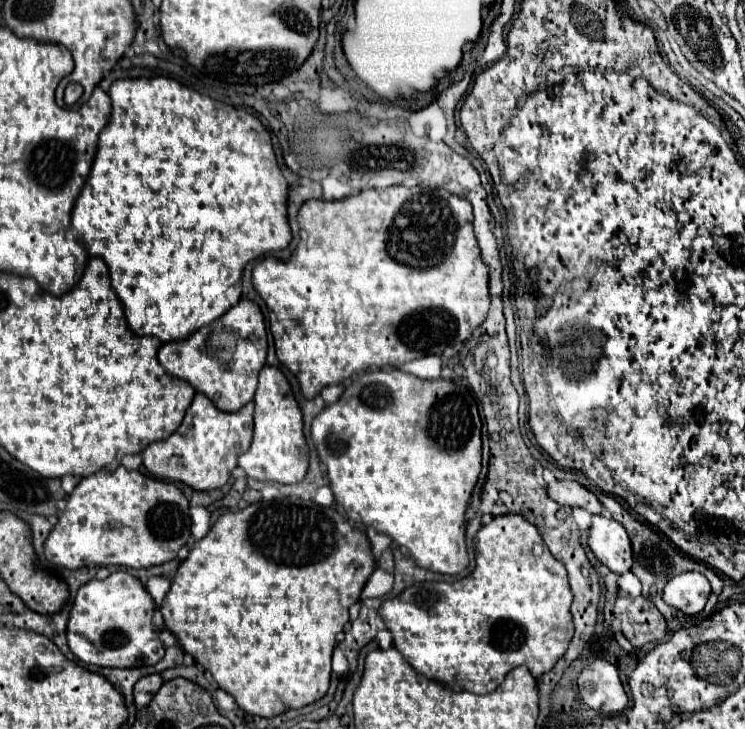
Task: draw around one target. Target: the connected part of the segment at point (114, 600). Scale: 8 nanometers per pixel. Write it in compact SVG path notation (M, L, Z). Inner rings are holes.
M115 572L105 580L93 578L79 588L67 624L67 644L85 664L105 668L153 666L165 654L159 630L153 624L153 598L127 572Z

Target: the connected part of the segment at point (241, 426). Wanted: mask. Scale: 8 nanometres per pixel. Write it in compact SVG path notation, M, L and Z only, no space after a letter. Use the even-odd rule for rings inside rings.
M195 394L177 432L173 432L167 440L149 444L141 452L141 458L143 466L157 478L183 482L193 490L213 490L221 488L229 480L231 470L237 466L237 456L249 448L251 436L253 402L227 414L217 410L205 394Z

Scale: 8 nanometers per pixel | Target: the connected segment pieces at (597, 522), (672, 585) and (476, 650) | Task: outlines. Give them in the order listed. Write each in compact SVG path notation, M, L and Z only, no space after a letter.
M593 514L587 544L597 556L597 560L615 574L629 570L633 564L629 536L625 528L613 518Z
M699 572L677 574L663 588L663 600L683 614L701 612L707 604L709 594L709 580Z
M517 514L497 516L481 526L473 538L473 546L475 568L469 576L451 584L427 582L425 588L423 584L409 586L399 596L385 600L379 612L387 630L393 634L393 646L415 672L453 692L489 694L501 684L503 676L517 666L529 668L533 678L539 678L555 666L573 638L569 614L573 594L567 584L565 566L553 558L537 528Z

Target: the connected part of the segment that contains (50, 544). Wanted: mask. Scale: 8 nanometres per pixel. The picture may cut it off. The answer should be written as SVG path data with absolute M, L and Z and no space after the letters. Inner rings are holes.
M119 466L117 470L113 472L99 472L99 474L93 474L93 476L87 476L83 478L75 490L67 496L67 506L65 510L59 514L59 522L53 526L53 530L49 532L47 540L45 540L45 558L55 566L55 568L69 568L69 570L75 570L75 568L83 568L83 566L89 566L89 564L95 564L95 566L123 566L123 568L149 568L149 566L157 566L157 564L163 564L163 562L169 562L173 558L173 554L187 544L189 536L191 536L191 520L189 520L189 502L187 498L183 496L183 492L171 484L171 482L161 482L161 480L155 480L151 476L145 476L137 470L127 470L123 466Z

